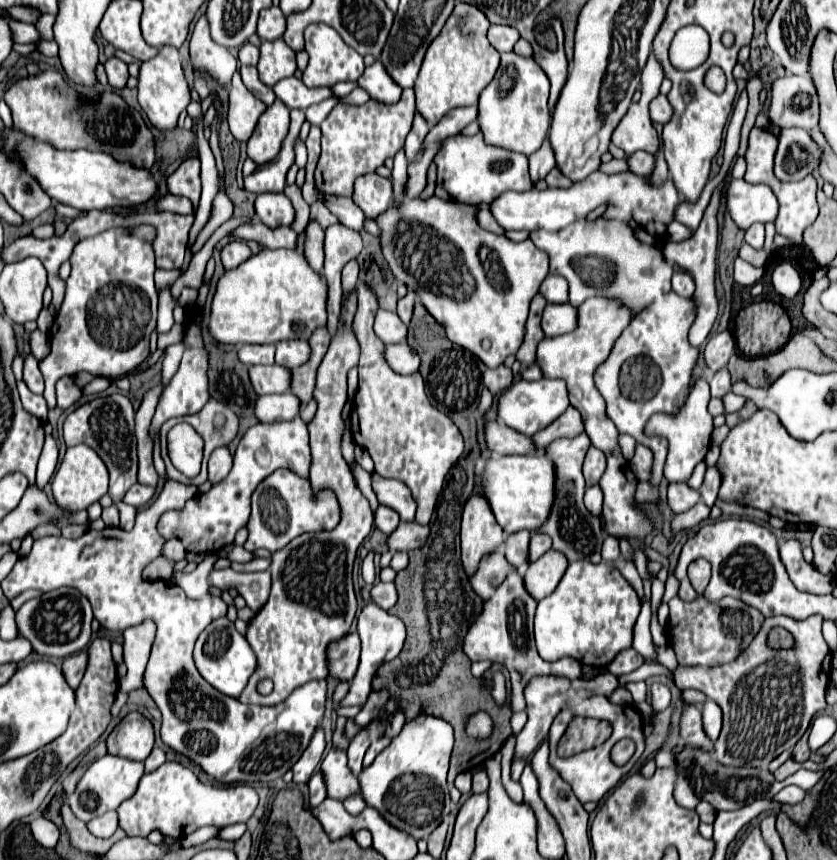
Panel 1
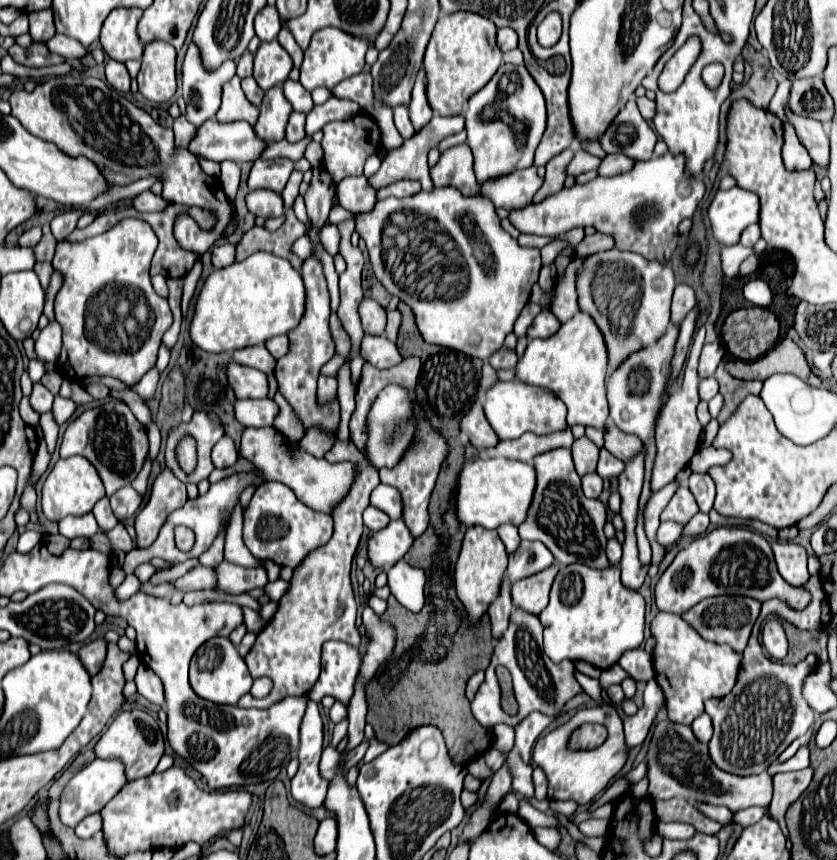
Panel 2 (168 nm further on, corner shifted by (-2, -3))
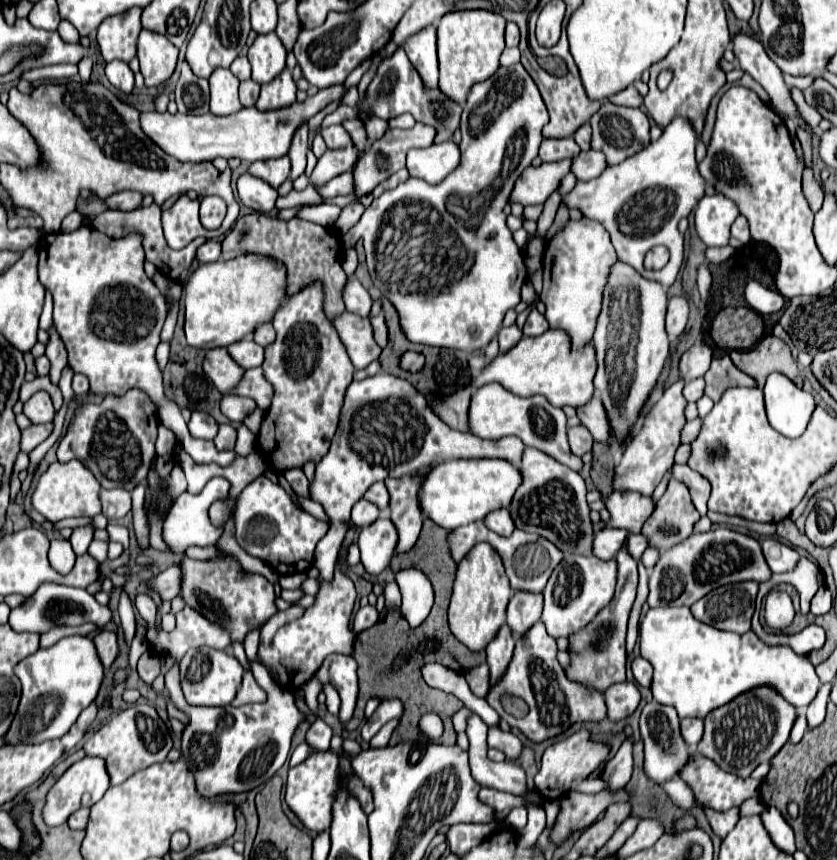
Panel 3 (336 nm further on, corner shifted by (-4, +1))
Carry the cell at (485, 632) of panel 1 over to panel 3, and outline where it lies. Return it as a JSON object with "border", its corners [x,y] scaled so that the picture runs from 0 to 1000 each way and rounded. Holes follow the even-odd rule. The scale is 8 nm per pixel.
{"border":[[[639,723],[627,737],[615,742],[613,765],[599,791],[584,800],[579,814],[611,847],[622,849],[637,863],[649,863],[654,858],[673,853],[687,840],[718,837],[725,830],[720,805],[711,805],[711,800],[701,800],[699,795],[677,788],[675,779],[665,770],[665,749],[658,744],[658,740],[654,740],[649,723]],[[603,805],[622,809],[632,819],[632,830],[627,835],[618,836],[603,828],[596,814]]]}

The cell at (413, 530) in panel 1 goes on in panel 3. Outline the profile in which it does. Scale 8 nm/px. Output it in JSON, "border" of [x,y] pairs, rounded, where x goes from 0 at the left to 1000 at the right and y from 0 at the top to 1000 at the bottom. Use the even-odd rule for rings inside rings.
{"border":[[[450,602],[443,612],[431,614],[429,619],[429,640],[431,653],[443,670],[455,667],[474,640],[474,614],[467,602]]]}

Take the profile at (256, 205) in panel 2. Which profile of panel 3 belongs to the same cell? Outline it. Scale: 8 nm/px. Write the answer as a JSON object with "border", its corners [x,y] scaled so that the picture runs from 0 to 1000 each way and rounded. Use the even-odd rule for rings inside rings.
{"border":[[[290,202],[286,209],[283,209],[283,223],[286,223],[286,230],[288,235],[305,244],[305,247],[312,247],[312,249],[321,249],[329,244],[329,235],[333,230],[331,221],[324,219],[317,209],[309,209],[300,202]]]}

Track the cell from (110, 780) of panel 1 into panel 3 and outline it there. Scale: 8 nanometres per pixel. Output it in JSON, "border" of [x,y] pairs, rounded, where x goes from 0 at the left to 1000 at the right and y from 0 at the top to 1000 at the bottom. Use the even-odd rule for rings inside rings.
{"border":[[[102,879],[99,884],[90,886],[68,909],[66,914],[59,919],[56,923],[56,935],[51,940],[51,951],[56,958],[61,960],[70,960],[70,958],[78,958],[80,951],[99,940],[99,937],[111,937],[123,923],[125,919],[130,916],[130,898],[125,893],[125,884],[116,881],[116,879]]]}

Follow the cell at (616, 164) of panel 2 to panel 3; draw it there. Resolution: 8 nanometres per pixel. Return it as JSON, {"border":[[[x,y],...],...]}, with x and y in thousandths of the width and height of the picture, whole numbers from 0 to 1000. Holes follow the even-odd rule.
{"border":[[[704,174],[704,177],[694,177],[692,181],[685,184],[682,200],[689,205],[689,209],[701,212],[701,209],[708,209],[708,207],[718,205],[725,193],[728,191],[725,191],[725,184],[720,181],[720,177]]]}

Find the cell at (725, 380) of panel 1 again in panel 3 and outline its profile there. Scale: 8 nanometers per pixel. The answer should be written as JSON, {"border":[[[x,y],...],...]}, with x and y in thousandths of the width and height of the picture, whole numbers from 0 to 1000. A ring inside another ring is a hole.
{"border":[[[833,440],[833,442],[821,444],[818,447],[818,453],[816,453],[816,458],[818,458],[818,463],[823,467],[833,467],[840,460],[840,456],[842,456],[842,442],[840,440]]]}

